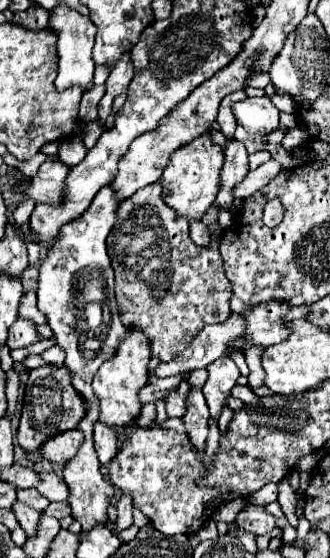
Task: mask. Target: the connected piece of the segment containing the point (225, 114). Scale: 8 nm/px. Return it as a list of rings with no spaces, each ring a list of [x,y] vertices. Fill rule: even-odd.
[[[235,91],[235,93],[229,93],[229,95],[221,101],[219,115],[217,115],[217,123],[221,125],[221,131],[223,131],[223,135],[225,135],[227,139],[231,139],[231,137],[233,137],[235,127],[237,127],[235,117],[233,117],[233,113],[231,113],[231,107],[233,107],[233,103],[235,103],[235,101],[243,101],[243,99],[247,99],[245,91]]]

